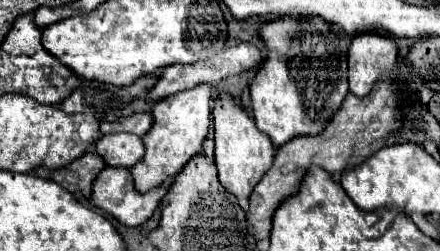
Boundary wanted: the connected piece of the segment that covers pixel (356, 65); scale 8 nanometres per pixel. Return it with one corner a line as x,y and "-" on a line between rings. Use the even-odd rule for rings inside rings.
361,33
355,35
349,45
349,91
357,97
365,97
375,81
383,73
397,73
399,47
393,39
381,33

